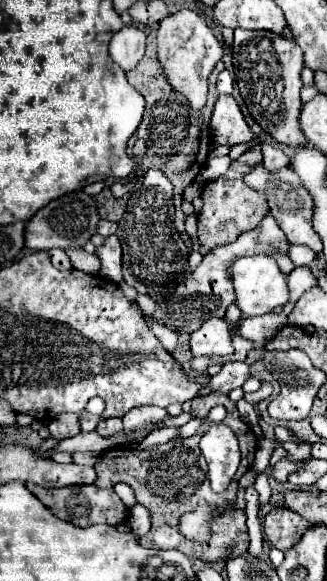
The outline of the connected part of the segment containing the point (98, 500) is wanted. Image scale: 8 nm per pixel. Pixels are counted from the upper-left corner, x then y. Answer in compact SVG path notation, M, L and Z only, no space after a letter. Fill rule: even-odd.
M27 482L27 488L31 494L35 494L55 516L59 516L65 522L71 522L77 528L89 528L93 524L109 524L109 526L117 526L127 522L129 518L129 510L127 506L121 502L121 498L113 492L113 490L103 490L95 484L91 486L65 486L65 488L57 488L57 490L47 490L41 488L37 484Z

